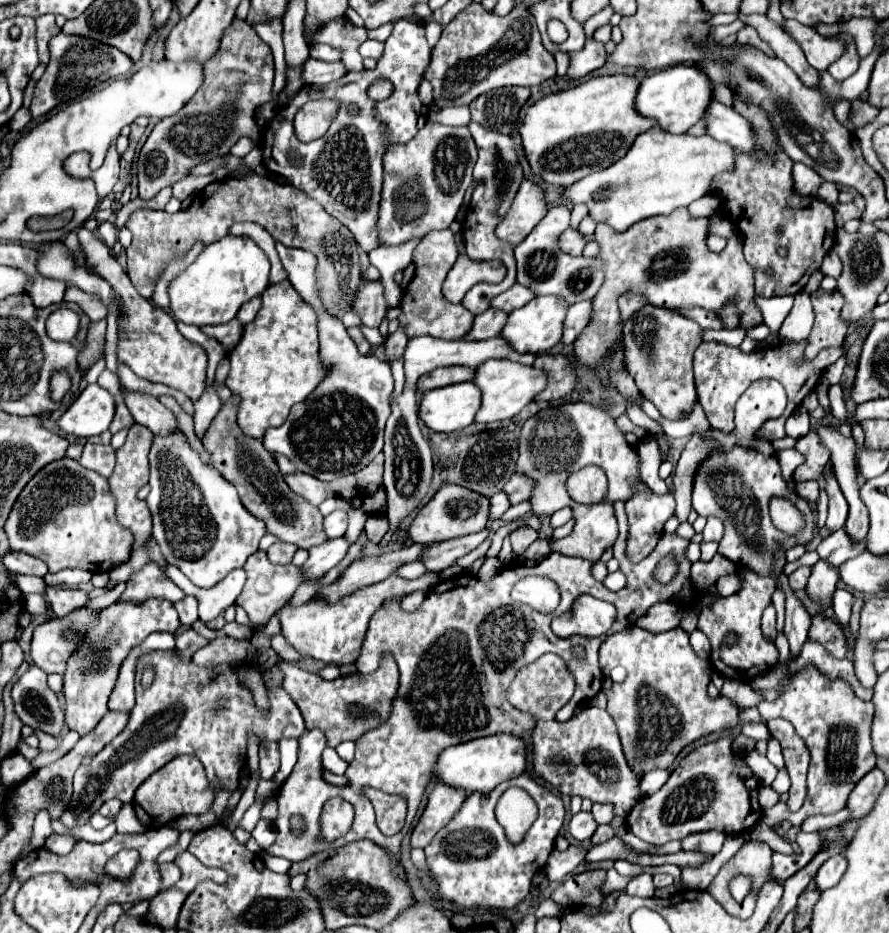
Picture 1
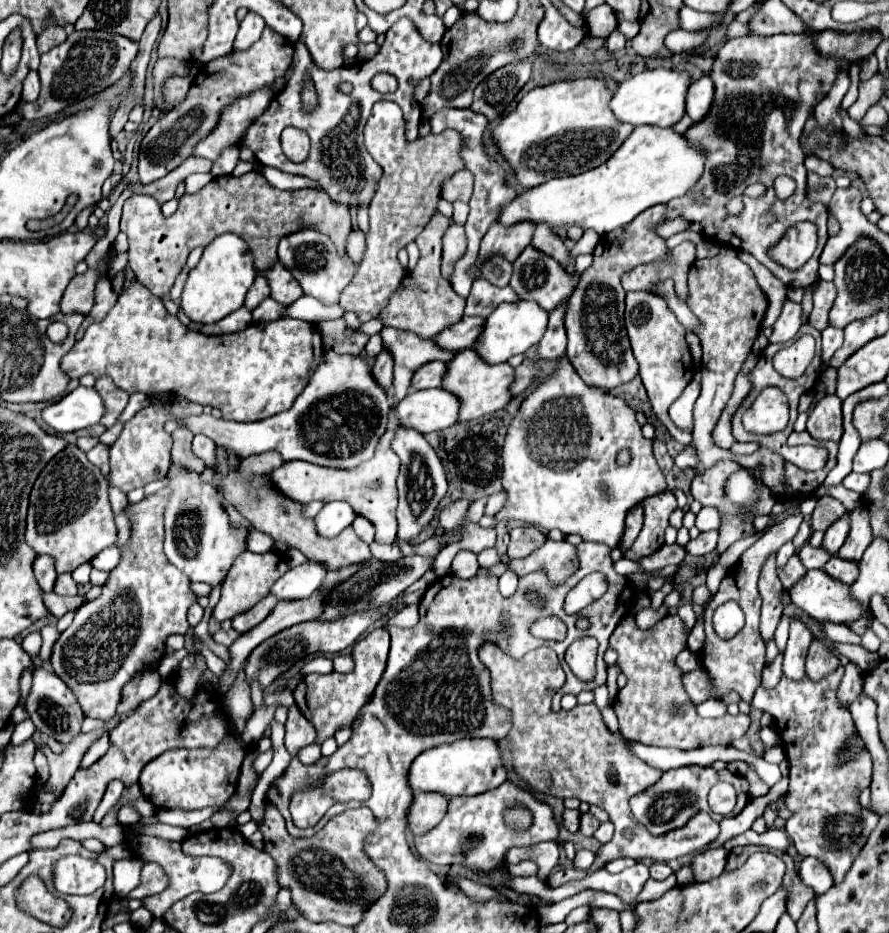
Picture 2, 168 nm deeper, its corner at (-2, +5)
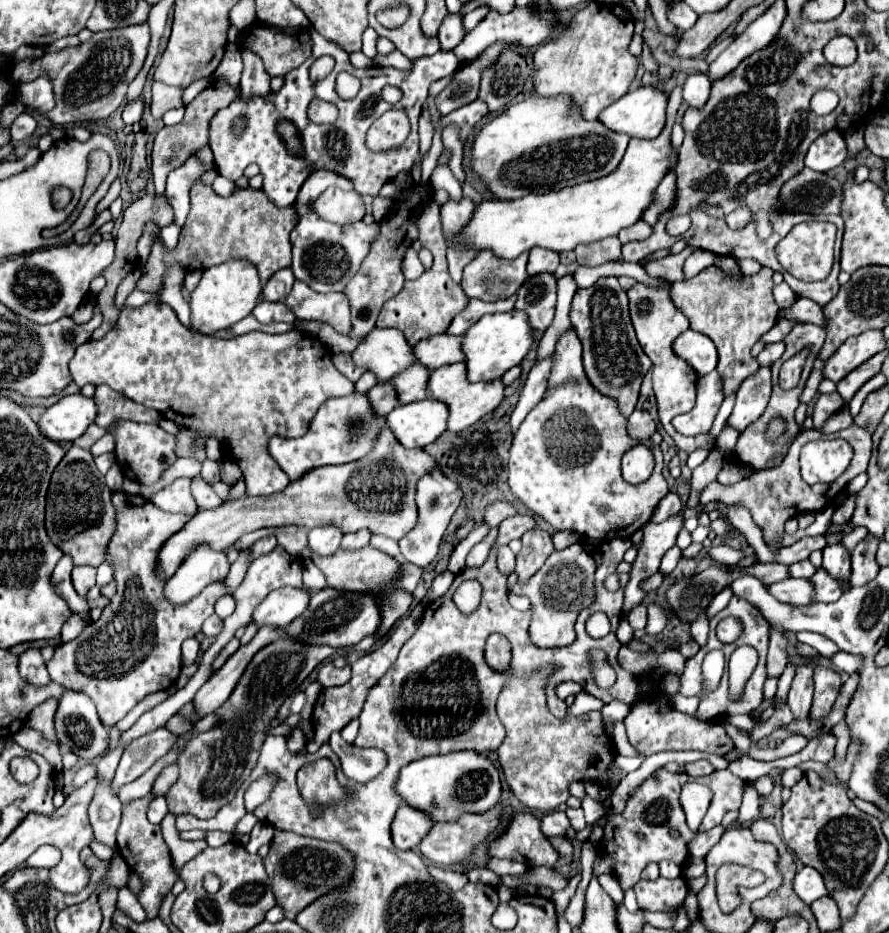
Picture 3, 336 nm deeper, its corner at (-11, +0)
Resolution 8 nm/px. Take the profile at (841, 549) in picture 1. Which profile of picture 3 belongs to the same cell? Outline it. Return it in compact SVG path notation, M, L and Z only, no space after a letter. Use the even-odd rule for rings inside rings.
M809 559L791 565L791 577L805 577L805 579L809 579L809 577L815 575L815 571L817 571L817 567Z

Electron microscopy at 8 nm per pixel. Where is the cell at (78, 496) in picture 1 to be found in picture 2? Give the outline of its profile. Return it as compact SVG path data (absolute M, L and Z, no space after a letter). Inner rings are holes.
M68 444L46 464L32 488L26 542L36 554L56 558L56 570L62 574L90 562L98 552L112 546L116 536L114 512L108 500L108 480L76 444Z

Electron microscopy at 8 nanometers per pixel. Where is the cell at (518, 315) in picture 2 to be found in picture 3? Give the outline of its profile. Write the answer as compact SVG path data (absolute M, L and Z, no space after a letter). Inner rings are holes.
M505 311L505 313L493 313L481 317L467 333L463 339L463 353L465 353L465 363L467 363L467 377L475 381L493 381L501 379L507 369L513 365L519 365L523 357L531 351L535 343L533 337L533 327L529 323L529 317L525 311Z

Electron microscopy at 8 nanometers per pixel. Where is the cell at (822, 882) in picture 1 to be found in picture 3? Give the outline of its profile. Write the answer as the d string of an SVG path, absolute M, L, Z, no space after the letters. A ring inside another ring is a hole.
M803 867L797 875L795 875L795 881L793 881L793 887L795 887L795 893L805 901L805 903L813 903L821 897L827 897L829 891L823 883L823 877L819 875L819 871L815 871L813 867Z

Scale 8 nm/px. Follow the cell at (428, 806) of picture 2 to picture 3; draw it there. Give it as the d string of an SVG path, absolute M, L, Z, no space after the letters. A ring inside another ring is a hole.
M403 803L391 825L393 843L399 849L415 849L421 843L423 835L431 831L431 827L433 827L433 821L425 811L419 811Z

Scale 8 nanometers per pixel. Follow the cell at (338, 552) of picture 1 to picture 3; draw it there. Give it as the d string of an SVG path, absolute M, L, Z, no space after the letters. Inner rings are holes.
M281 587L271 591L265 601L255 609L253 621L263 627L263 625L273 625L273 627L289 627L303 611L309 607L311 601L311 591L301 587Z

